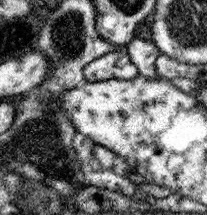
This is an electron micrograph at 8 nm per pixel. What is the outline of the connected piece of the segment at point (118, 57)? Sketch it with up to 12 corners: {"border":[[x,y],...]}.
{"border":[[109,51],[83,66],[86,82],[132,79],[136,66],[124,51]]}

